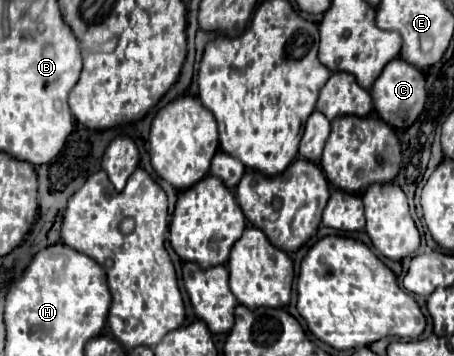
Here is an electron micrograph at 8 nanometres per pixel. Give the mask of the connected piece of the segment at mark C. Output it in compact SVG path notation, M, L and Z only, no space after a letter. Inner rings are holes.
M394 58L384 66L384 70L378 76L378 80L374 82L370 94L374 100L374 110L384 122L390 122L390 126L394 126L394 128L408 128L424 110L426 82L418 68L404 62L402 58Z

